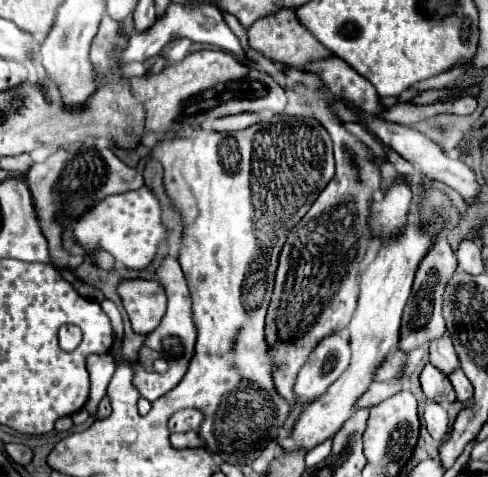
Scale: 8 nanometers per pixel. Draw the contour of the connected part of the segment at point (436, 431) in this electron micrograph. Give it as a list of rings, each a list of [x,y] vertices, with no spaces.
[[[436,402],[426,404],[424,420],[426,420],[426,428],[428,428],[428,432],[434,440],[444,440],[446,438],[450,422],[448,422],[448,414],[446,414],[444,406],[440,406]]]

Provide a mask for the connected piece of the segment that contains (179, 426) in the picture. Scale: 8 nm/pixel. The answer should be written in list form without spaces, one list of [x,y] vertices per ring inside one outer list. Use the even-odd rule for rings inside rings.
[[[178,410],[176,414],[172,414],[170,422],[168,422],[168,430],[174,432],[188,432],[188,430],[198,430],[202,418],[198,410]]]

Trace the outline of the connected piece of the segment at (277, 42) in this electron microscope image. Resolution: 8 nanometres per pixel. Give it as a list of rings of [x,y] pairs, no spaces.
[[[280,8],[274,14],[268,14],[268,16],[258,18],[248,28],[248,42],[250,42],[250,46],[254,50],[262,52],[266,58],[270,58],[274,62],[280,62],[284,66],[304,66],[304,64],[314,62],[314,60],[330,58],[332,52],[326,46],[322,46],[308,28],[304,28],[298,22],[300,20],[298,20],[294,8]]]

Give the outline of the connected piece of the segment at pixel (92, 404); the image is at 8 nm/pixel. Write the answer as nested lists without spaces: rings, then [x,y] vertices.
[[[104,354],[104,356],[90,356],[88,358],[88,372],[90,372],[90,382],[92,382],[92,388],[90,388],[90,400],[86,402],[86,410],[90,412],[90,416],[96,418],[96,412],[98,412],[98,402],[106,396],[106,388],[108,388],[108,382],[114,374],[114,360],[110,354]]]

